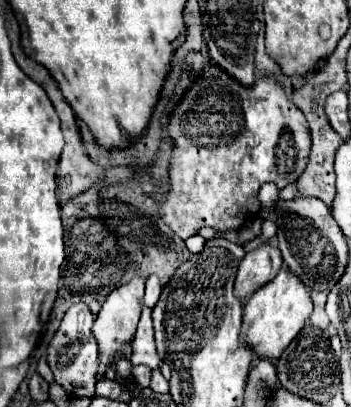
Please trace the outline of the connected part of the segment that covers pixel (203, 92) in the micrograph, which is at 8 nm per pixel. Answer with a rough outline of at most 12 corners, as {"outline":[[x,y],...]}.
{"outline":[[210,63],[176,105],[162,221],[240,229],[312,147],[276,79]]}

